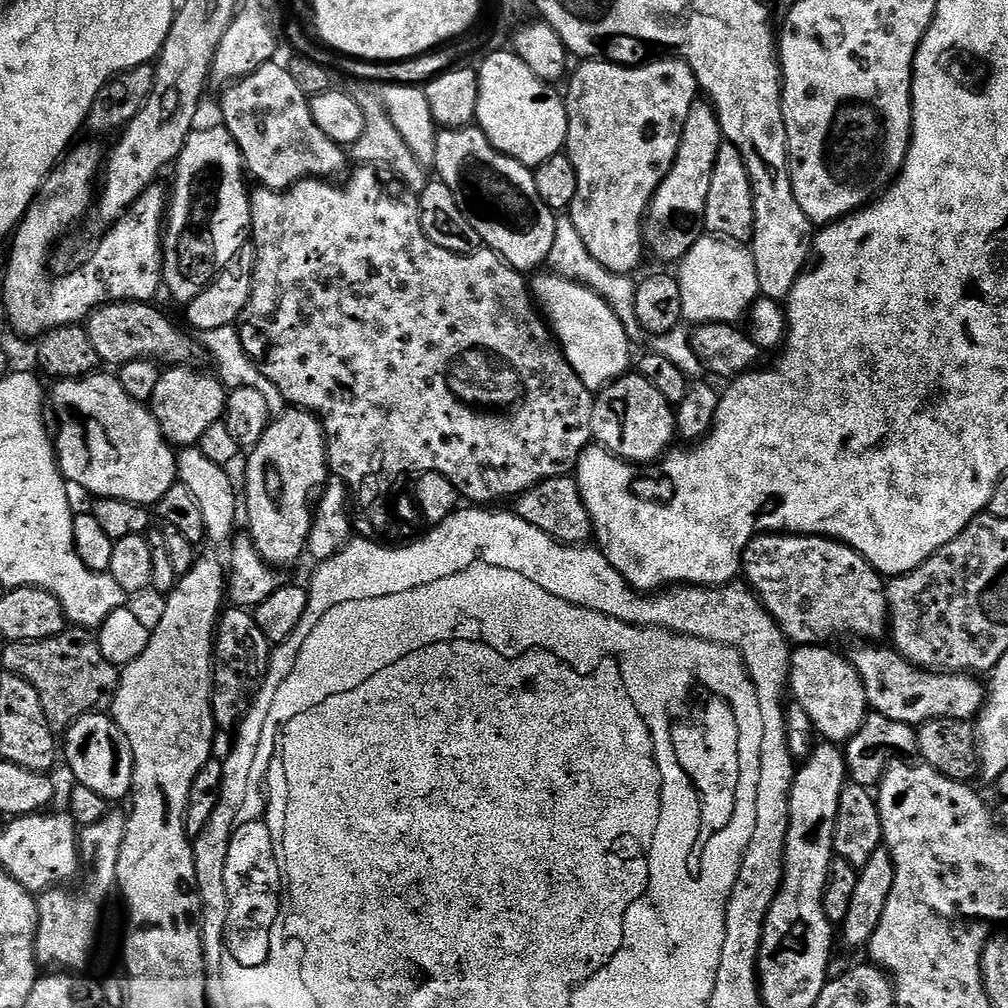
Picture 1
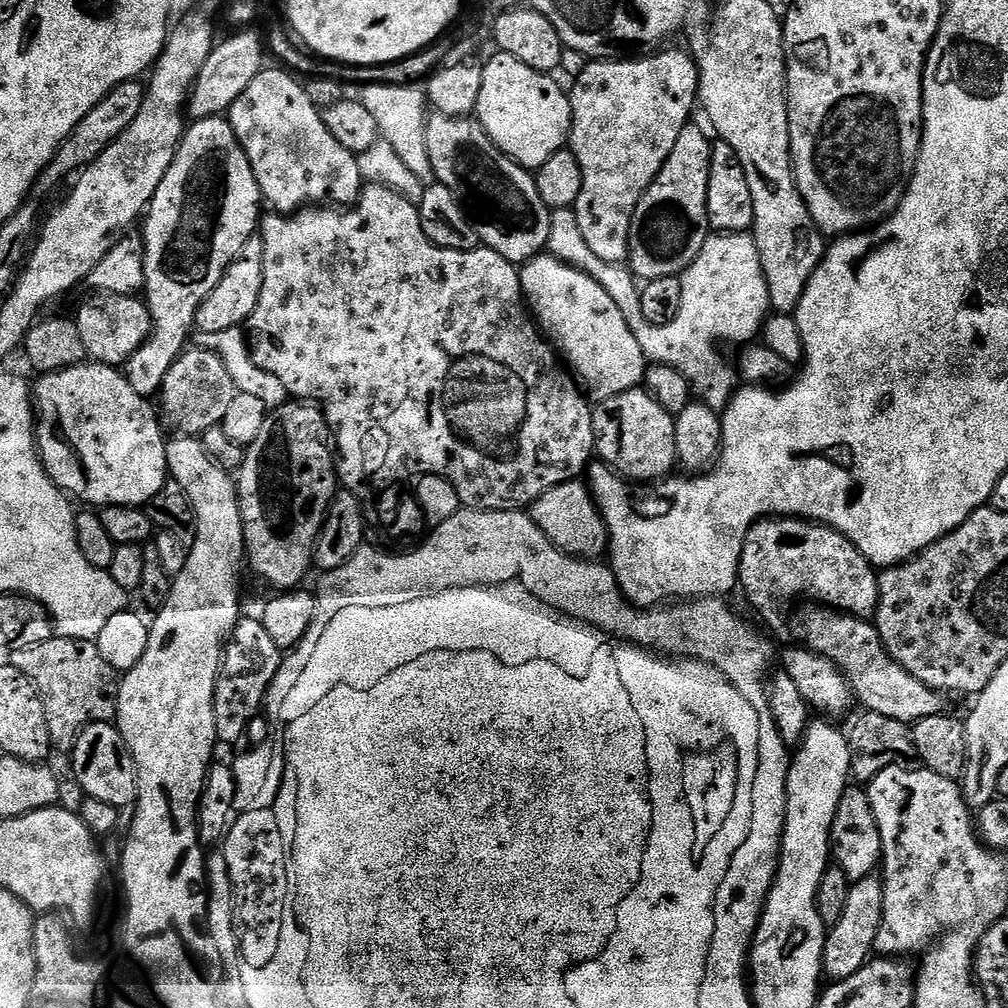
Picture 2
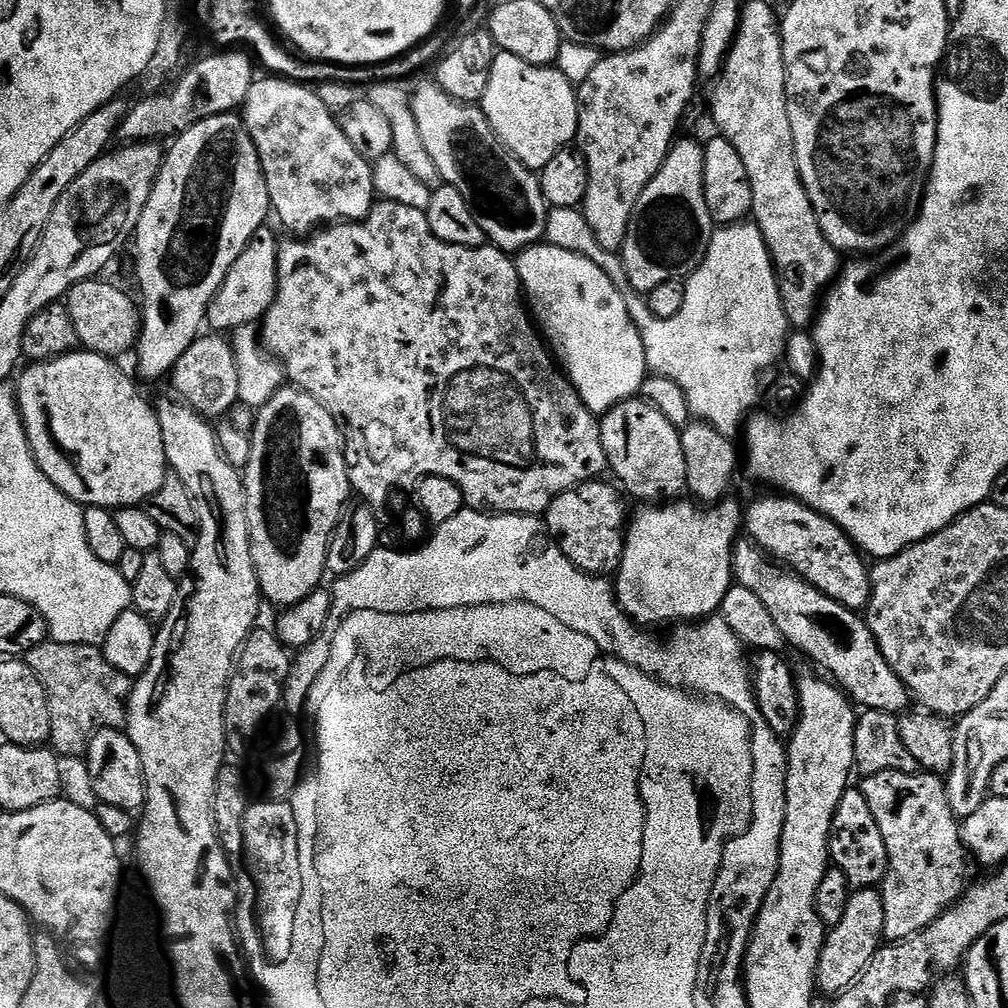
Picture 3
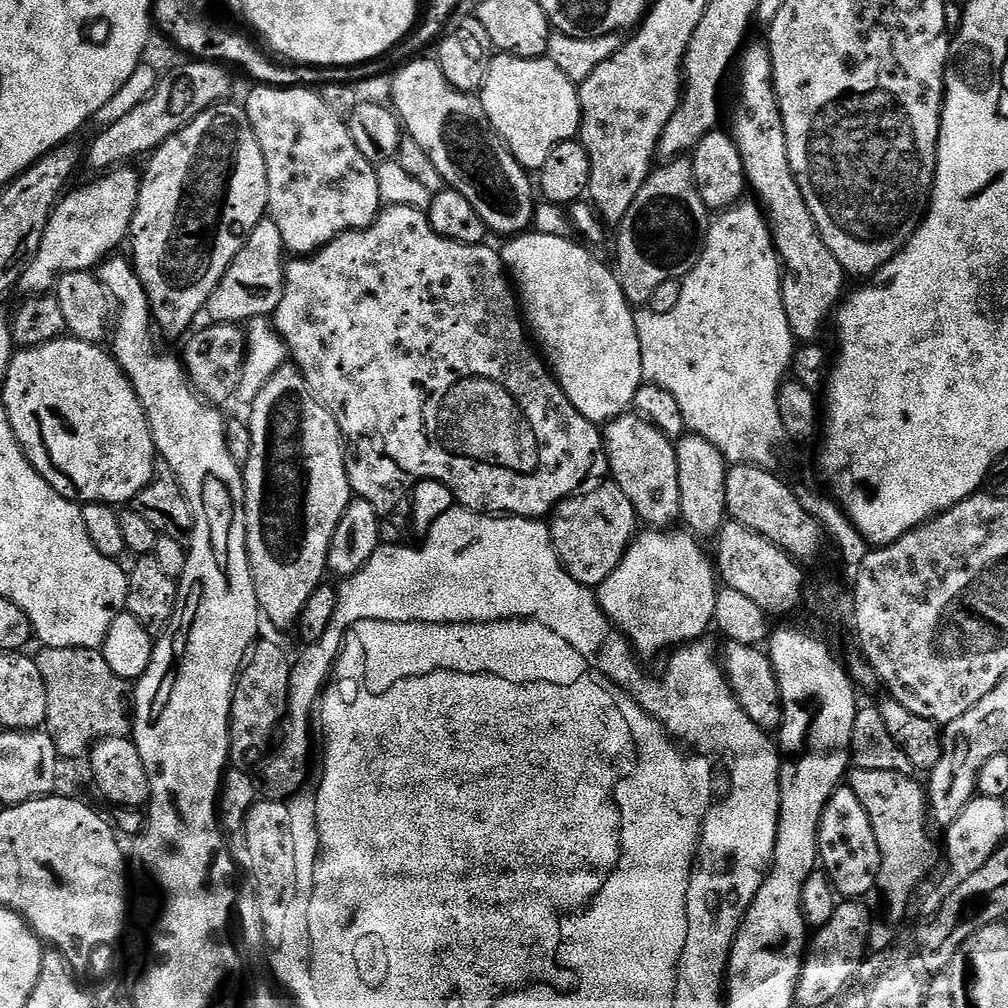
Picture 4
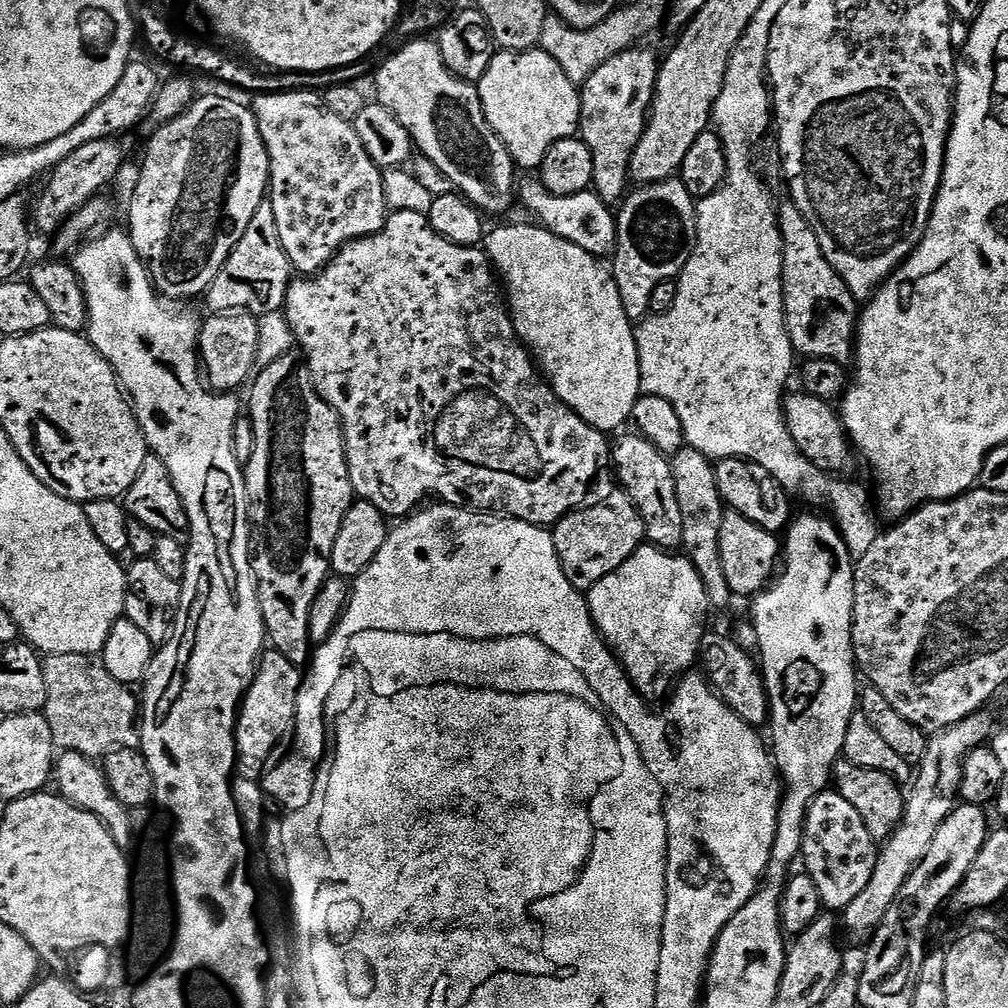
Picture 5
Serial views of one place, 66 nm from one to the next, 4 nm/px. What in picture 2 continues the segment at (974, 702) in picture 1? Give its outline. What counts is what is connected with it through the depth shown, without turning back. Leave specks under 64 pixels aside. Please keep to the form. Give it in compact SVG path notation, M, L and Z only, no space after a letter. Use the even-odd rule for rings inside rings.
M816 606L813 609L804 620L803 643L843 672L861 709L894 718L909 726L922 718L941 715L941 693L918 682L905 668L898 666L898 662L894 662L894 658L884 648L875 623L827 606Z

